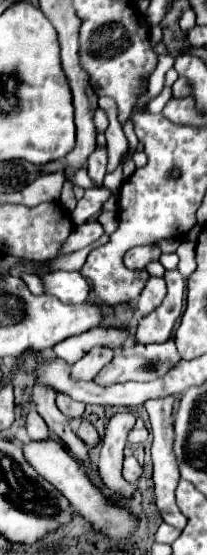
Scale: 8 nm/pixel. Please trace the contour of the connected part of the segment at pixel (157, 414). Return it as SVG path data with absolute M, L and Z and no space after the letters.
M173 396L159 398L159 400L147 400L145 408L151 418L151 432L153 432L153 446L151 446L151 456L153 456L153 482L155 482L155 496L157 496L157 508L163 516L163 520L171 526L185 528L187 518L181 514L181 510L175 504L175 488L179 482L179 466L175 464L175 452L173 452Z

